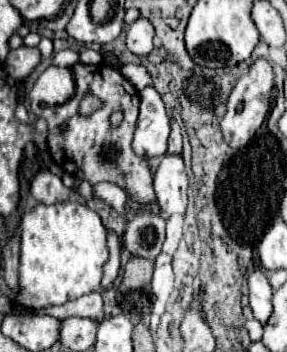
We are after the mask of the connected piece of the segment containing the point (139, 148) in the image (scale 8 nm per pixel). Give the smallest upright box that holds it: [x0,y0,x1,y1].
[133,87,169,157]

